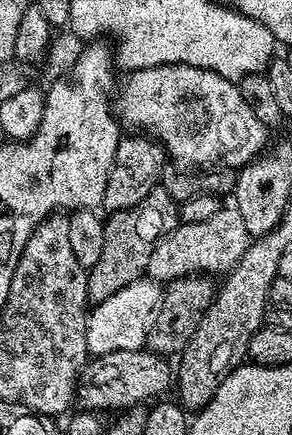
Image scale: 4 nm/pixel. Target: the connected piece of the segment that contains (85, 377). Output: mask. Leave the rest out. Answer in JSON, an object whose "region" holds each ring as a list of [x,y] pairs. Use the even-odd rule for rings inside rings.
{"region":[[[142,349],[110,352],[109,355],[90,360],[82,370],[76,385],[76,404],[82,410],[103,413],[105,409],[119,411],[142,404],[151,397],[162,396],[173,383],[173,367],[166,358]]]}

